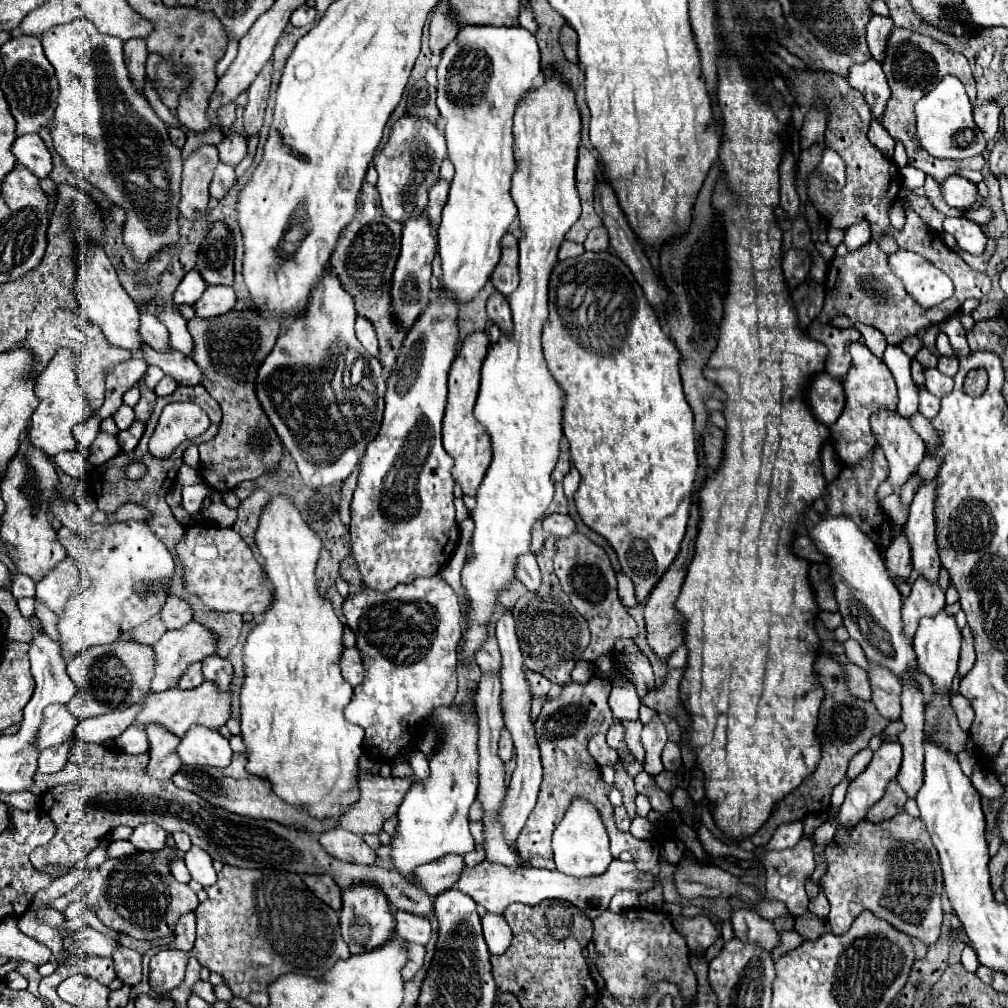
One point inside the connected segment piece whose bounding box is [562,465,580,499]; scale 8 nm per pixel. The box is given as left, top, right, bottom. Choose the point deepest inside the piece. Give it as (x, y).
(571, 481)

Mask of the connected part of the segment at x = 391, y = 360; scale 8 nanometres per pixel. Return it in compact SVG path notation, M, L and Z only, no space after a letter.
M362 183L362 191L358 195L358 211L348 227L340 233L340 239L336 243L334 253L330 255L330 269L334 275L338 275L340 283L350 289L350 293L356 299L356 311L358 315L366 317L374 327L380 341L380 363L386 371L392 371L400 345L406 337L404 331L396 327L390 313L390 283L392 283L392 271L400 253L400 229L402 225L396 221L390 221L382 207L378 189L374 185Z

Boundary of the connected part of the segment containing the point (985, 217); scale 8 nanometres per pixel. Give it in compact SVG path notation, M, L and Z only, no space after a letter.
M978 207L974 211L966 211L962 217L976 221L978 225L988 225L994 219L994 211L988 211L988 207Z

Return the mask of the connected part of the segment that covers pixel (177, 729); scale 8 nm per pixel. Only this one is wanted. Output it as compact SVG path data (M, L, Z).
M204 681L200 687L188 689L188 691L176 687L176 689L168 689L168 691L162 691L162 693L152 693L152 695L146 697L144 703L146 705L138 713L136 725L144 727L146 723L160 723L178 737L184 737L184 733L194 723L206 725L210 729L220 729L222 725L226 725L226 721L232 715L232 691L220 693L220 691L216 691L216 685L208 683L208 681Z

